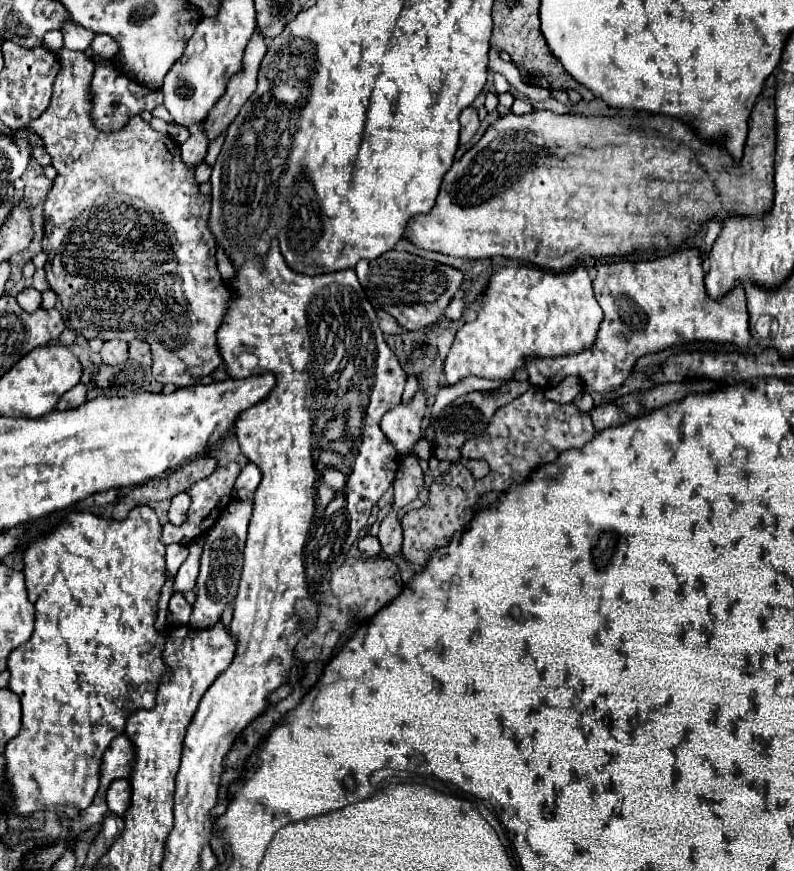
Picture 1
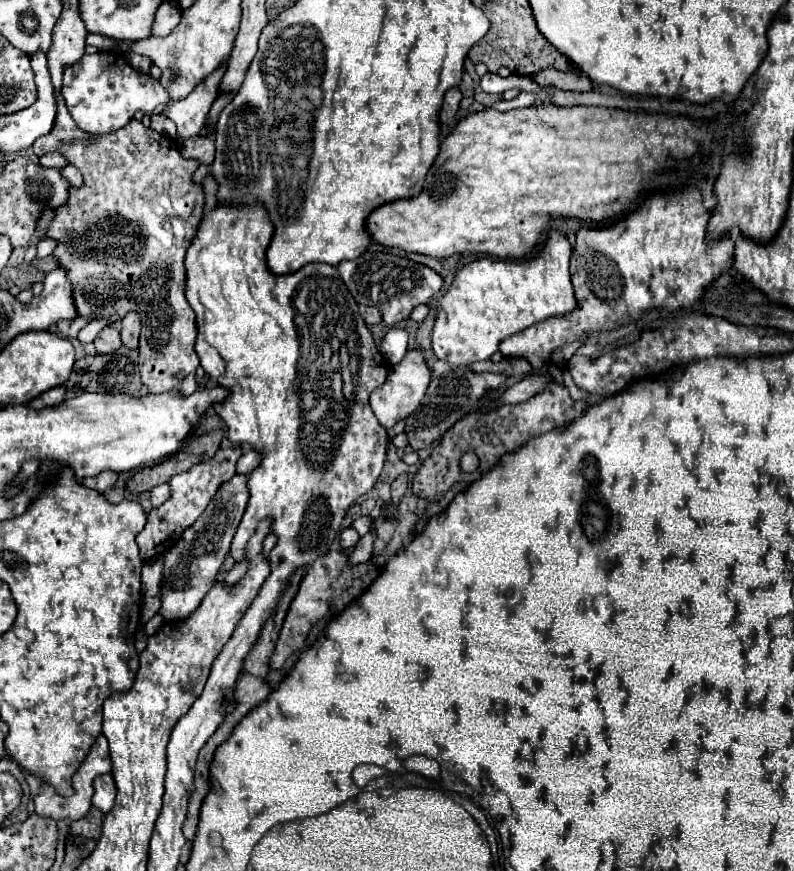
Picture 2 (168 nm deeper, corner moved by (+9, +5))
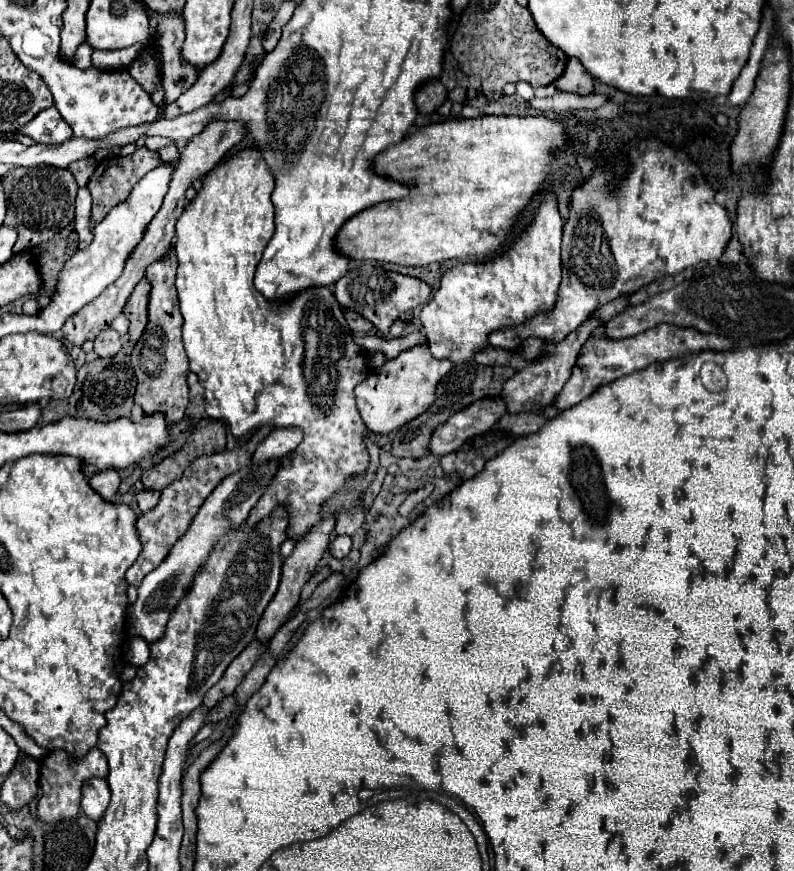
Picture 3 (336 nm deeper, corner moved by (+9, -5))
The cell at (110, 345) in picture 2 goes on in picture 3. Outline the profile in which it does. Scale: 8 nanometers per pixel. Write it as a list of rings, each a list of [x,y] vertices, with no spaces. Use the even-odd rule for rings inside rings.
[[[106,328],[102,330],[96,338],[94,338],[94,352],[100,356],[100,358],[112,358],[118,354],[118,350],[122,348],[122,336],[112,330],[112,328]]]

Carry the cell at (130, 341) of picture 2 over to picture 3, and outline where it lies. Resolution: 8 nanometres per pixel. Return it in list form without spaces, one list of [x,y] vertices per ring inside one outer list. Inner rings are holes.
[[[140,280],[124,306],[124,314],[130,320],[130,340],[136,342],[148,322],[148,280]]]

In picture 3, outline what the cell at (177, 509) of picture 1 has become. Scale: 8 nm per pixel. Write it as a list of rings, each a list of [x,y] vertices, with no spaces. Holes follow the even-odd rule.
[[[140,490],[140,492],[136,492],[136,502],[138,502],[138,508],[142,512],[152,510],[152,506],[158,504],[158,500],[160,500],[160,492],[158,490]]]

